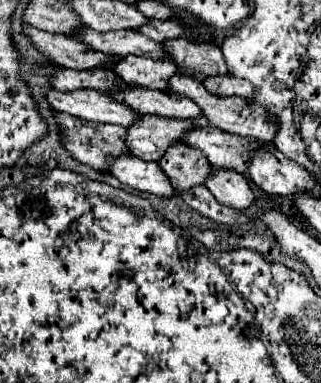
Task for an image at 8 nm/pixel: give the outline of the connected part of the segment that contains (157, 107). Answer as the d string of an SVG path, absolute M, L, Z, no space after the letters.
M135 86L133 90L125 90L123 94L111 94L111 98L125 102L139 114L153 114L161 118L197 118L201 116L201 110L199 106L195 106L195 102L175 92L159 92L159 90Z

